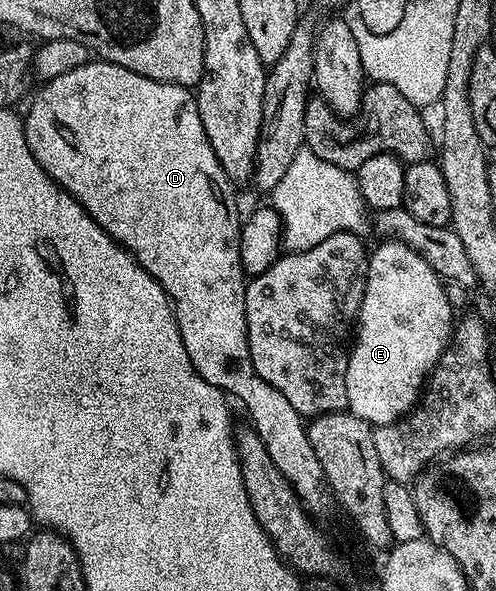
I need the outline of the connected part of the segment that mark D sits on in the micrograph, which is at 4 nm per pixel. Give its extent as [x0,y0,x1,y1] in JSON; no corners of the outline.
[24,59,332,519]

